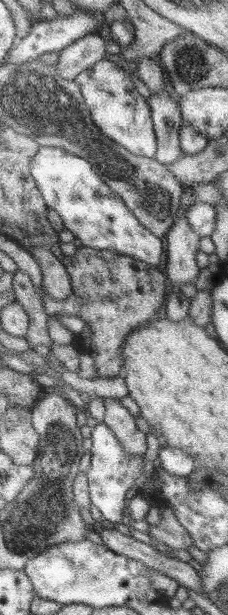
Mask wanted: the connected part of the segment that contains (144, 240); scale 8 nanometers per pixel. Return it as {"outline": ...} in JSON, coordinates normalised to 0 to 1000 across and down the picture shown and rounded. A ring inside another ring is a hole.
{"outline":[[[180,239],[140,257],[136,286],[154,291],[206,337],[263,350],[281,369],[351,390],[360,400],[439,408],[500,408],[658,433],[693,434],[711,428],[719,395],[579,350],[544,327],[430,288],[425,280],[408,278],[404,267],[382,259],[360,259],[303,246],[263,246],[263,241]]]}

